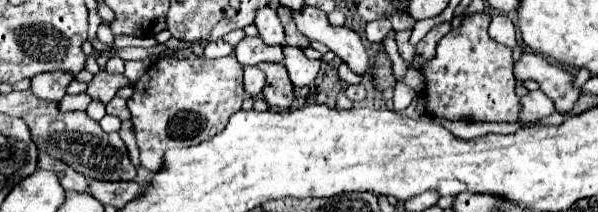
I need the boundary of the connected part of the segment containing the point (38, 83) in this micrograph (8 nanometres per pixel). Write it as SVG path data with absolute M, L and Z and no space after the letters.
M47 72L31 78L31 92L45 102L59 102L65 96L67 84L73 80L69 72Z

